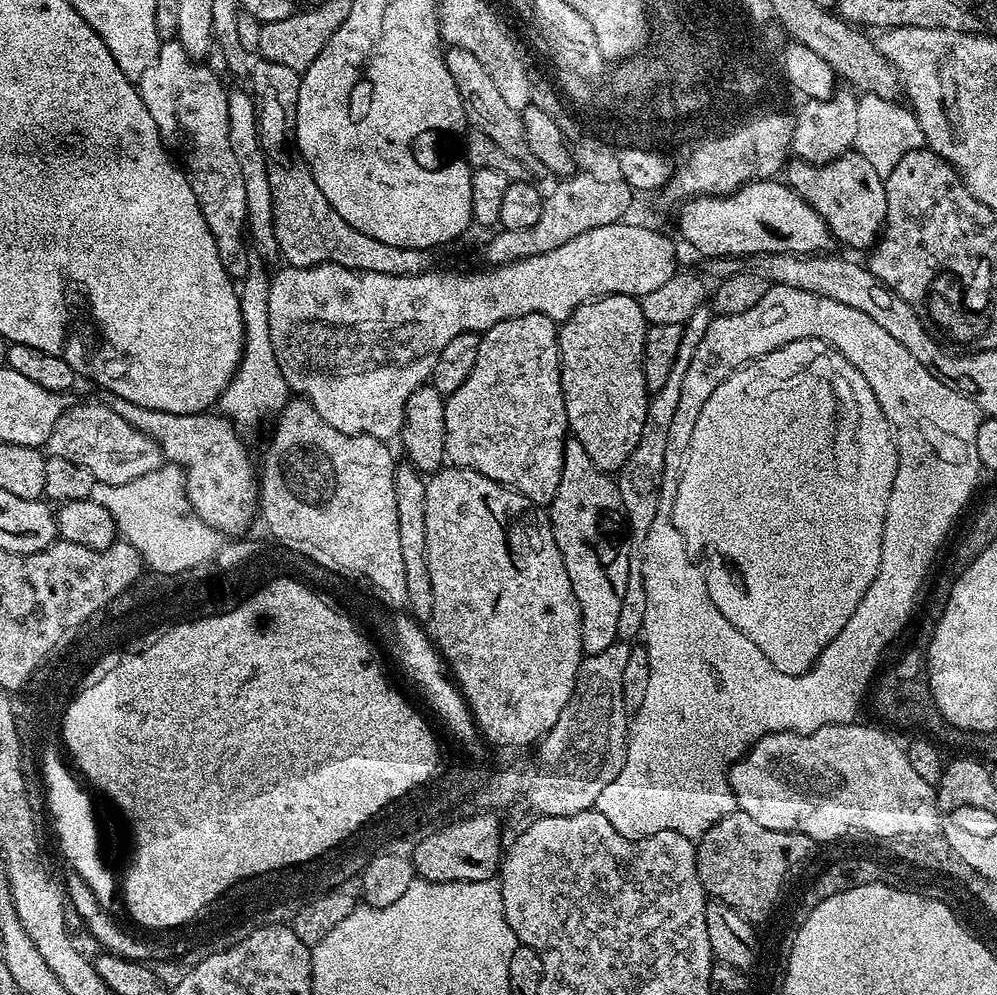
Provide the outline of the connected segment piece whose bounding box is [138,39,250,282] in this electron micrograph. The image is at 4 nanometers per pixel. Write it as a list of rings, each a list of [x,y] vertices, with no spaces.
[[[169,40],[161,43],[156,60],[140,76],[138,87],[150,118],[154,118],[154,126],[158,126],[160,141],[188,175],[190,190],[198,198],[202,218],[206,218],[226,274],[240,282],[248,275],[250,255],[246,243],[246,185],[242,183],[242,169],[230,150],[228,92],[204,66],[186,54],[179,40]]]

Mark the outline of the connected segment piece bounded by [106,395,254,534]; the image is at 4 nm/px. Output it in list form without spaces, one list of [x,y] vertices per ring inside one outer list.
[[[109,395],[106,403],[110,410],[114,410],[114,414],[126,418],[134,430],[142,430],[142,434],[154,438],[169,465],[184,469],[186,494],[192,503],[193,512],[202,518],[202,522],[221,534],[243,533],[240,531],[251,522],[252,512],[254,516],[254,470],[252,474],[252,460],[240,441],[241,433],[227,416],[212,416],[203,412],[181,416],[166,414],[162,410],[134,406],[134,402],[126,402],[126,398],[114,395]]]

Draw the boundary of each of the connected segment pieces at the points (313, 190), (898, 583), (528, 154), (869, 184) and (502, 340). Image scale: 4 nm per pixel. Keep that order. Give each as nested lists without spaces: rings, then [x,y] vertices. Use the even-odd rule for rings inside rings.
[[[257,59],[250,68],[251,91],[258,105],[260,145],[266,154],[266,170],[270,174],[270,194],[274,194],[274,234],[285,265],[309,268],[319,264],[337,264],[359,272],[378,272],[413,276],[433,267],[431,251],[423,248],[403,248],[366,238],[362,230],[354,230],[318,190],[310,166],[296,145],[296,103],[301,73],[279,62]]]
[[[773,284],[768,287],[766,294],[762,294],[762,299],[755,306],[750,306],[750,310],[742,310],[742,314],[713,315],[710,326],[706,326],[706,334],[702,337],[702,342],[698,342],[698,350],[694,350],[694,354],[690,358],[690,366],[686,369],[686,378],[682,381],[682,396],[678,398],[674,418],[670,418],[670,438],[666,442],[666,470],[662,474],[658,514],[654,514],[654,522],[650,522],[650,531],[646,533],[646,542],[642,542],[642,582],[646,586],[646,618],[644,619],[642,640],[647,645],[649,652],[650,682],[647,683],[646,694],[642,697],[641,708],[634,712],[630,720],[626,762],[622,766],[622,770],[618,770],[618,778],[614,778],[614,782],[610,782],[610,786],[606,786],[606,790],[602,790],[602,794],[598,794],[595,807],[595,811],[606,814],[606,818],[610,818],[610,826],[614,826],[614,830],[618,830],[618,834],[622,834],[631,840],[641,840],[643,836],[653,836],[662,830],[674,830],[689,838],[704,836],[706,830],[710,830],[716,822],[726,818],[728,814],[737,809],[736,796],[732,793],[731,786],[728,785],[728,770],[767,732],[813,732],[822,726],[851,724],[857,719],[856,711],[860,708],[860,699],[863,696],[865,699],[866,693],[881,667],[880,655],[883,654],[884,647],[907,626],[908,619],[912,616],[912,607],[916,604],[916,595],[919,594],[920,587],[923,586],[924,579],[928,576],[928,567],[931,566],[932,559],[935,558],[936,551],[940,548],[940,543],[947,538],[952,523],[959,518],[960,511],[967,506],[968,499],[971,498],[972,491],[976,488],[976,470],[978,471],[981,465],[975,450],[975,442],[978,438],[978,426],[981,419],[980,409],[974,402],[970,402],[970,398],[950,390],[950,386],[946,386],[938,377],[930,374],[930,370],[926,370],[926,366],[922,366],[922,362],[918,362],[918,358],[914,358],[910,354],[910,350],[904,349],[893,336],[886,334],[886,330],[882,330],[882,326],[878,326],[878,322],[873,322],[869,316],[862,314],[862,310],[853,310],[851,306],[845,306],[842,302],[834,302],[834,298],[822,298],[818,294],[810,294],[806,290]],[[811,336],[816,340],[826,341],[831,348],[841,352],[846,358],[846,362],[850,362],[850,366],[854,366],[858,370],[858,374],[862,374],[862,378],[866,378],[870,390],[874,390],[874,398],[878,398],[878,406],[882,406],[882,414],[886,414],[886,418],[892,423],[892,431],[896,438],[896,449],[898,450],[898,474],[894,474],[894,482],[886,506],[884,529],[880,532],[882,546],[878,553],[878,574],[874,578],[874,582],[870,582],[866,594],[862,594],[862,602],[858,602],[858,610],[854,610],[854,614],[850,614],[850,622],[846,622],[846,626],[842,626],[842,630],[838,630],[838,638],[834,638],[834,642],[830,642],[830,646],[826,646],[822,650],[822,654],[816,660],[816,665],[809,672],[802,673],[801,676],[791,676],[774,670],[774,666],[770,666],[766,654],[762,654],[762,650],[758,650],[758,646],[754,646],[754,642],[750,642],[750,638],[746,638],[746,634],[742,634],[730,622],[726,622],[726,618],[718,610],[718,606],[714,606],[708,597],[704,596],[704,585],[701,584],[700,576],[693,571],[692,567],[688,567],[687,560],[684,558],[683,544],[680,543],[680,536],[672,531],[666,513],[668,513],[668,509],[671,509],[674,498],[678,494],[680,469],[684,467],[684,455],[686,455],[690,446],[690,434],[694,434],[694,422],[698,422],[698,414],[702,414],[702,406],[710,399],[710,394],[714,394],[714,390],[718,390],[718,386],[722,386],[722,382],[726,382],[726,378],[730,378],[730,374],[734,374],[739,368],[749,364],[750,361],[771,357],[773,354],[779,353],[776,352],[779,348],[787,349],[795,340],[805,340]]]
[[[448,46],[443,49],[442,55],[446,62],[446,70],[450,70],[450,78],[454,78],[454,86],[458,86],[458,98],[462,98],[465,121],[469,125],[472,124],[471,127],[475,131],[486,134],[490,142],[498,142],[501,150],[524,165],[529,173],[533,172],[533,177],[543,177],[545,171],[542,162],[538,162],[530,146],[526,146],[526,130],[522,130],[520,112],[503,100],[494,78],[490,78],[490,73],[486,71],[486,66],[482,66],[482,62],[478,62],[477,56],[470,54],[470,50]]]
[[[855,150],[843,152],[827,164],[792,158],[782,172],[783,179],[820,215],[829,232],[848,248],[868,250],[875,245],[886,218],[884,177]]]
[[[522,314],[518,318],[506,318],[506,322],[498,322],[498,326],[490,326],[480,338],[478,358],[474,361],[474,370],[470,370],[470,378],[454,390],[444,401],[444,421],[446,422],[445,457],[457,468],[469,468],[491,480],[497,480],[505,488],[521,492],[530,502],[541,506],[551,505],[554,494],[558,490],[558,482],[562,474],[562,458],[564,457],[564,441],[569,439],[568,419],[566,418],[566,402],[562,394],[562,378],[560,377],[560,333],[557,321],[546,314]]]

